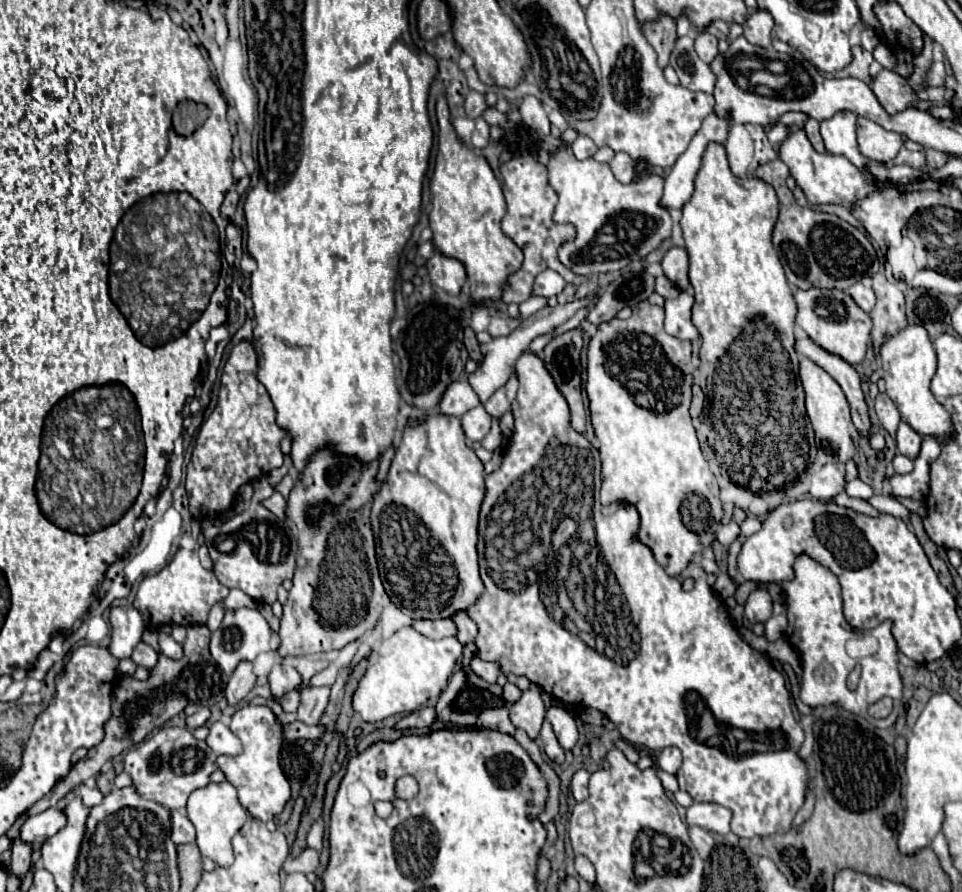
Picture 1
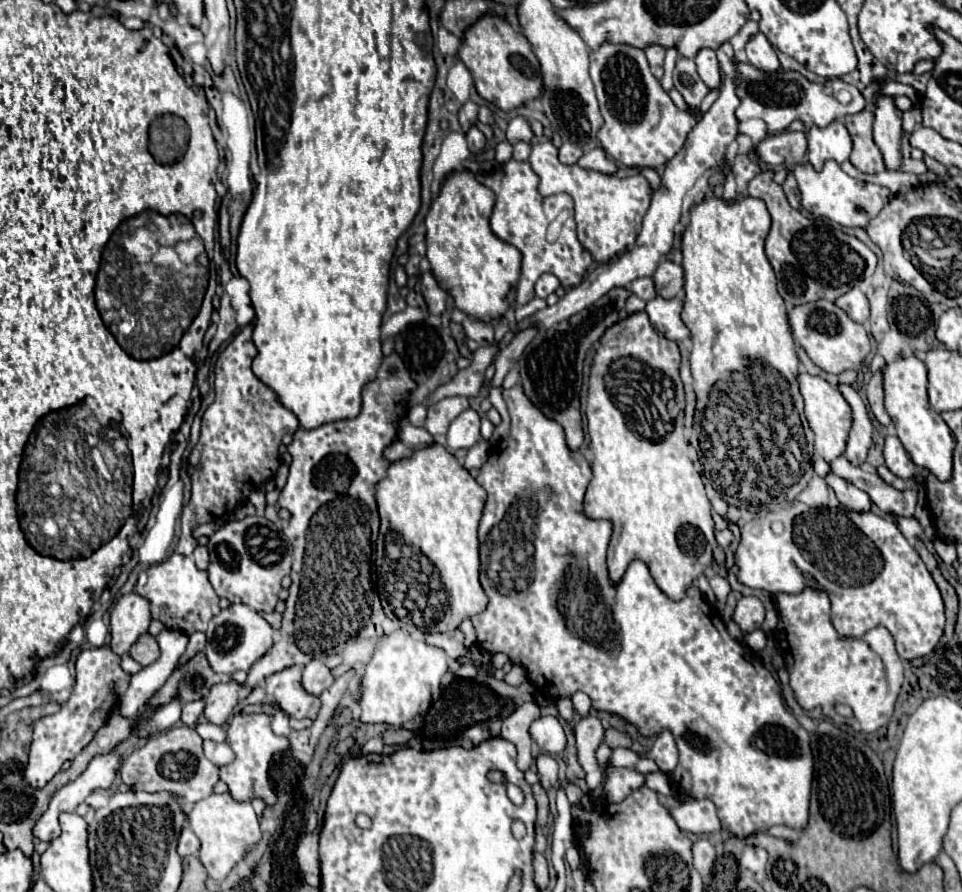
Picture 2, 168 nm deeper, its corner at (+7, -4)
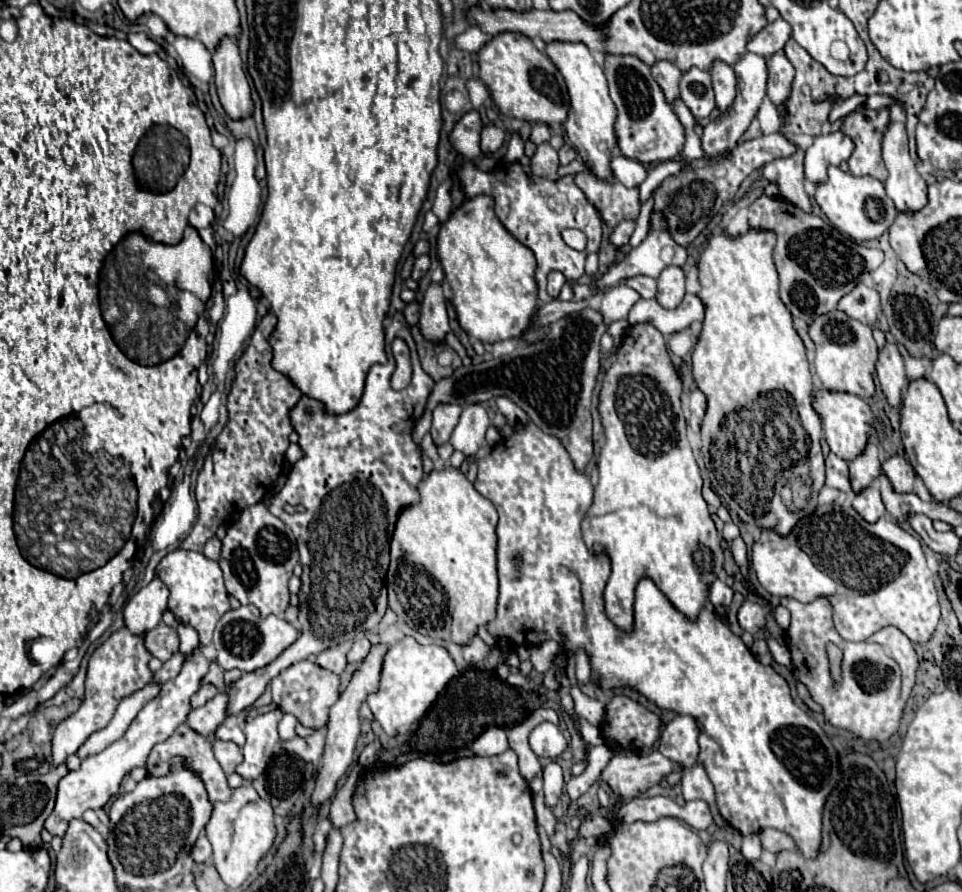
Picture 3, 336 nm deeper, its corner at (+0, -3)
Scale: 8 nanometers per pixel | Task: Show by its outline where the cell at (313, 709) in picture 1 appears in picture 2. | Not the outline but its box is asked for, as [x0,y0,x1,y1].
[303,661,333,697]

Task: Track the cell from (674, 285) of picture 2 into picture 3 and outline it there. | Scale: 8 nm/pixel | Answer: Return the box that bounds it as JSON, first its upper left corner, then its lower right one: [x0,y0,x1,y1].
[656,266,684,308]

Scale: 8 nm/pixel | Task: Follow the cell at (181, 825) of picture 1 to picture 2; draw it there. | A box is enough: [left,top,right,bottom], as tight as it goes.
[177,827,199,857]

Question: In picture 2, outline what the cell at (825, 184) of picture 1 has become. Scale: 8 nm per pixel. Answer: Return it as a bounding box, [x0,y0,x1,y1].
[791,161,893,227]

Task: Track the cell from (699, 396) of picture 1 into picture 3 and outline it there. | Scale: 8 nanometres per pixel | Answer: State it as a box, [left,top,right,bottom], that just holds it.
[690,388,706,434]

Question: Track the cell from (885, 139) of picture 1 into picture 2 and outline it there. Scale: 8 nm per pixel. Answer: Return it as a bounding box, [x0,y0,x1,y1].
[845,111,883,175]

